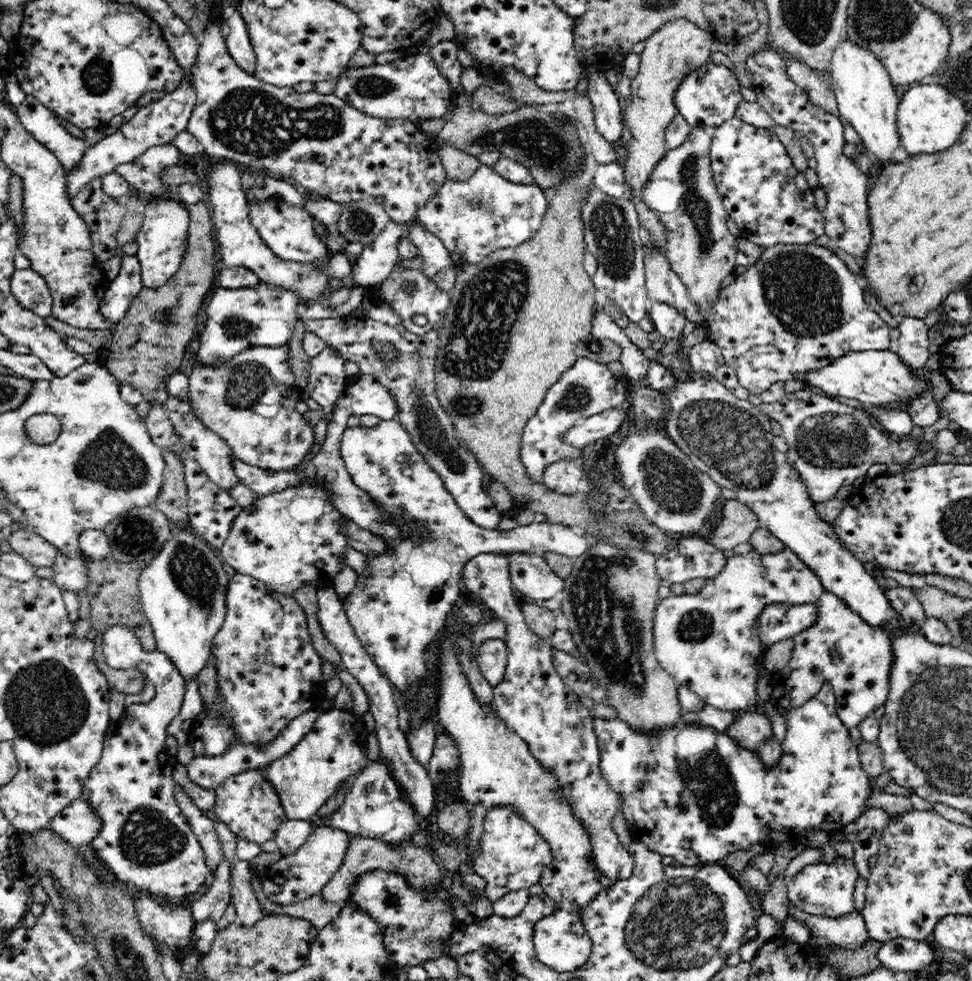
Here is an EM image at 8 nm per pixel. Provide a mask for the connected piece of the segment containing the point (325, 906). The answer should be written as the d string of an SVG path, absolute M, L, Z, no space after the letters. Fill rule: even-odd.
M255 881L253 888L258 903L260 903L262 916L285 914L296 917L299 921L302 919L307 920L307 922L314 925L314 928L321 929L330 924L342 910L343 904L326 901L322 899L320 893L312 895L311 898L301 900L299 903L279 905L264 896L259 881Z

